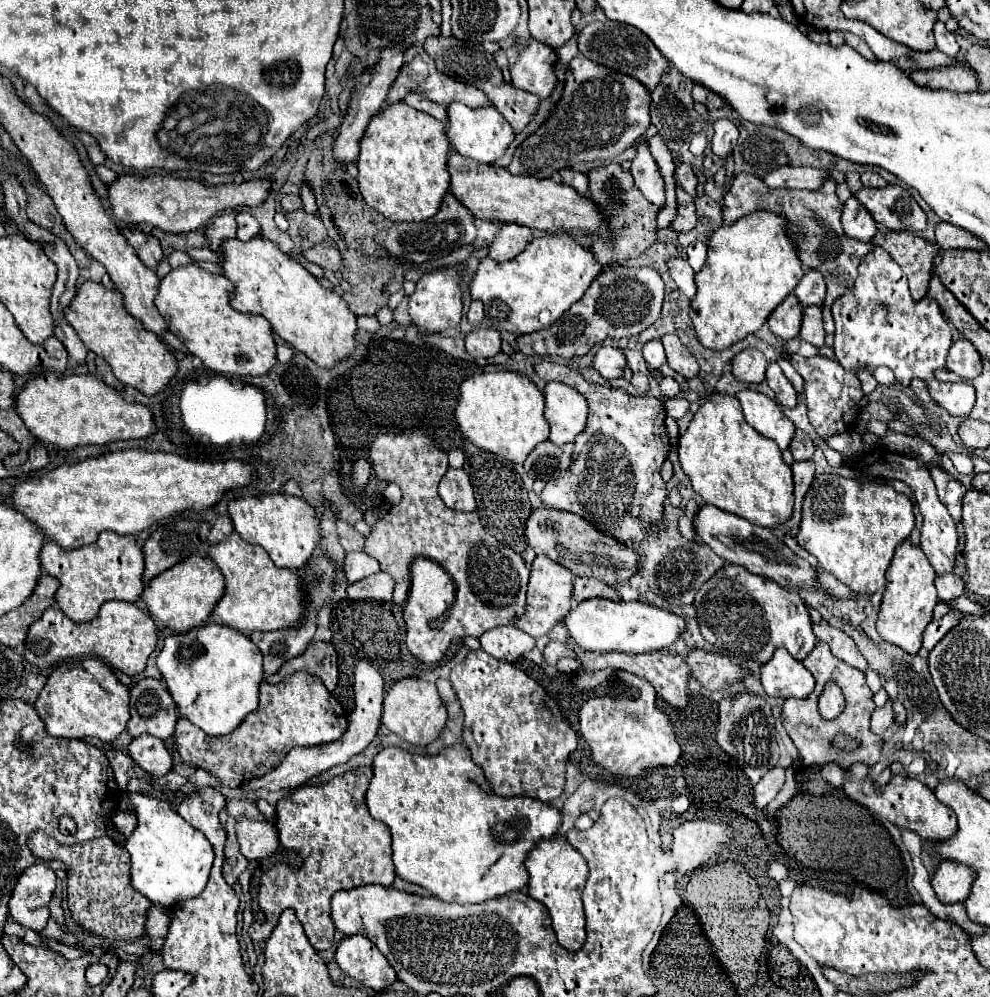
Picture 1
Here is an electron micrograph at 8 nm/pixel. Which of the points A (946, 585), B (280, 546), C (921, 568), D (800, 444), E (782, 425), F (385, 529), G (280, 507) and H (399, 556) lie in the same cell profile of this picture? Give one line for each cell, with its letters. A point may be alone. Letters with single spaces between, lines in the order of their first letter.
A
B G
C
D
E
F H

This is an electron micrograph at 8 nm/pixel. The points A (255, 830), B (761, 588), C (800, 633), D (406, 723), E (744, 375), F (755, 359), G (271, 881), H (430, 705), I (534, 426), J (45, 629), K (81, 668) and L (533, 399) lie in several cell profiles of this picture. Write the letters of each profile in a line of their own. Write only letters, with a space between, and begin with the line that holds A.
A
B C
D H
E F
G
I L
J
K

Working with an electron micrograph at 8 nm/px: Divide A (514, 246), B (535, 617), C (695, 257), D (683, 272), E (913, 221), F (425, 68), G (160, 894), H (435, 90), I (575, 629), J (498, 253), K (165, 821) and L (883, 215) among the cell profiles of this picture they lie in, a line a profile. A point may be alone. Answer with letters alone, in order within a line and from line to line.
A J
B
C
D
E L
F H
G K
I

